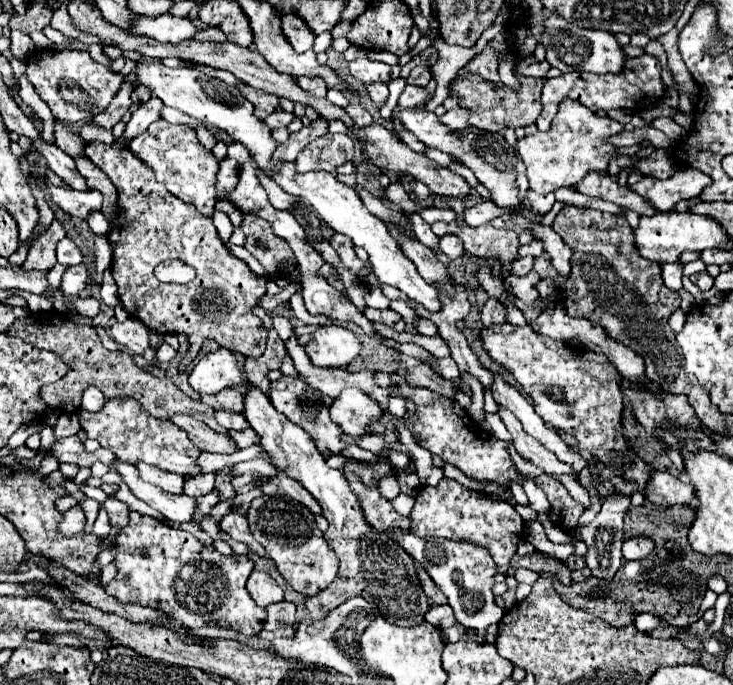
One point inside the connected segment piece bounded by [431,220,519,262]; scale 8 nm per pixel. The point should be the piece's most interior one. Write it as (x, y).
(485, 241)

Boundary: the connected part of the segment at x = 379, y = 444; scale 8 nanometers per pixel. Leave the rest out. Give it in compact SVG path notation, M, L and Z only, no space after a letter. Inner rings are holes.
M386 429L383 437L365 436L357 440L356 438L344 434L342 436L342 441L347 445L356 444L362 449L378 453L385 448L389 448L393 443L395 443L395 441L398 440L398 438L398 431Z

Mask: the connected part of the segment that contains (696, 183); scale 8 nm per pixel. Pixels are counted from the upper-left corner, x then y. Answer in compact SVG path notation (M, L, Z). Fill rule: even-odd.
M679 168L667 180L655 180L643 176L637 184L631 186L639 196L643 196L651 206L661 212L673 210L679 200L697 198L705 186L711 184L711 178L699 170L683 170Z

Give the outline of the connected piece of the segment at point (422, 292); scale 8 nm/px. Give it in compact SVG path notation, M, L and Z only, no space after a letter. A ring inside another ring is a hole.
M287 162L287 166L283 166L283 170L279 170L279 174L275 174L273 180L287 194L303 198L303 202L309 204L321 216L321 220L327 222L329 228L333 228L339 234L349 236L355 246L365 248L365 252L369 254L371 266L373 266L373 274L377 276L377 280L381 284L389 284L389 286L399 288L403 294L407 294L409 300L413 300L415 304L425 306L425 310L429 310L429 312L439 312L441 310L439 292L433 286L427 286L427 282L423 282L423 278L419 276L415 264L403 254L403 250L399 248L397 240L391 236L391 232L385 226L385 222L381 222L377 216L373 216L363 206L363 202L359 200L359 196L355 194L353 188L349 188L343 182L339 182L331 172L299 174L299 172L295 172L295 164L293 162Z

